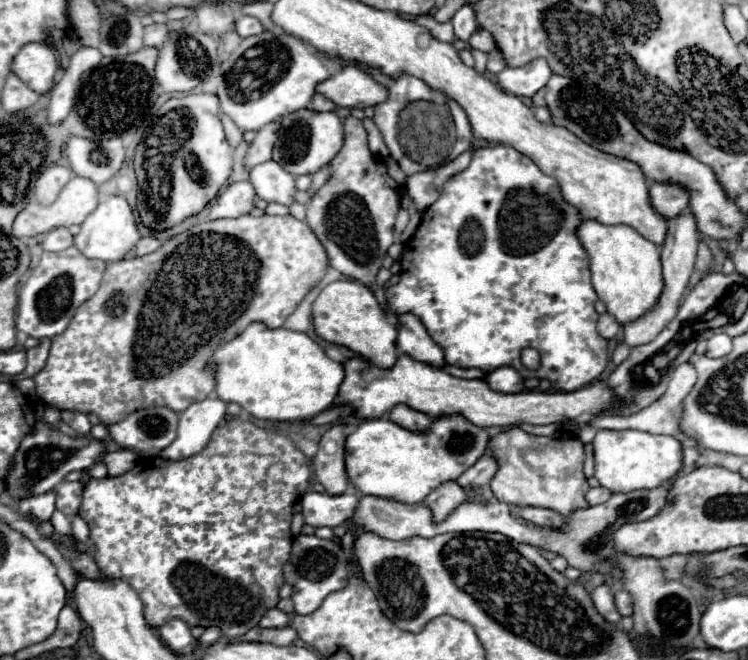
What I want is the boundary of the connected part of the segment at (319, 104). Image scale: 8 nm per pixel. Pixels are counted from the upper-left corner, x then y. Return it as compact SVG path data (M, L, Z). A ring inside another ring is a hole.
M317 94L317 96L313 98L313 102L311 102L311 108L313 108L313 110L319 110L319 112L329 112L329 110L335 110L337 104L331 102L329 98L325 98L323 94Z

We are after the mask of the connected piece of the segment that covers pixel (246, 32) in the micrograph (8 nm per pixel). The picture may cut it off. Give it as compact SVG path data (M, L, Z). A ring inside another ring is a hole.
M237 16L237 20L235 20L235 32L241 38L249 38L249 36L261 34L263 26L261 26L261 22L255 16Z

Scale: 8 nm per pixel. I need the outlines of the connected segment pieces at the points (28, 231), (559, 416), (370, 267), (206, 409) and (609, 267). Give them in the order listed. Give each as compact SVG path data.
M75 176L73 180L67 182L67 186L61 190L61 194L57 196L57 200L53 204L43 206L37 200L29 200L29 204L17 214L17 218L13 222L13 236L31 238L41 232L49 232L51 228L59 228L59 226L67 228L71 224L81 224L87 218L87 214L91 214L91 210L95 210L97 202L99 202L97 200L97 186L91 180Z
M407 354L399 356L395 366L389 370L381 370L363 358L349 358L343 362L345 380L339 386L339 394L335 398L335 406L351 408L355 416L363 420L381 418L383 414L391 412L397 404L405 404L413 410L419 410L427 416L441 418L451 414L465 416L471 424L489 428L489 426L519 426L521 422L527 424L565 424L565 422L579 422L585 424L593 416L601 414L603 410L615 408L615 398L611 388L605 382L593 382L585 388L573 392L519 392L519 394L499 394L487 386L485 380L461 380L455 378L441 368L417 362Z
M349 116L345 122L343 150L333 158L331 180L321 186L307 204L307 224L323 242L329 262L343 276L373 290L381 260L395 240L395 216L399 210L399 184L387 174L387 166L375 160L367 146L361 120Z
M215 396L205 398L201 402L193 402L179 416L179 430L175 442L161 450L159 456L165 460L183 460L203 450L213 430L225 418L225 410L227 404Z
M583 218L577 226L577 238L591 260L591 284L597 296L605 302L607 312L611 312L619 324L633 322L655 306L663 290L663 276L661 254L653 242L643 238L631 226L607 226L589 218Z

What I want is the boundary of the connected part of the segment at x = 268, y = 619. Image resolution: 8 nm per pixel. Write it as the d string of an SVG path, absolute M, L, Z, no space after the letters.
M279 608L267 610L267 614L259 622L261 628L285 628L287 624L289 624L289 616L285 612L281 612Z

